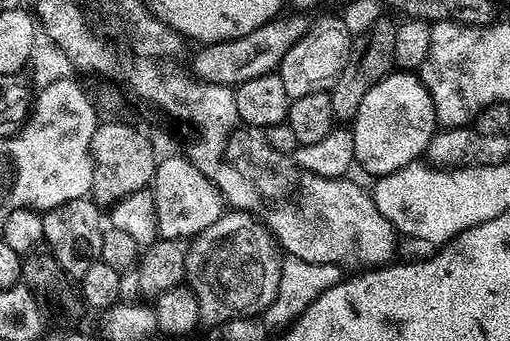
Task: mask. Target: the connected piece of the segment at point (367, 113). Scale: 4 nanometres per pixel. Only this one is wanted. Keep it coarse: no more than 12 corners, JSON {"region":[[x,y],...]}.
{"region":[[393,70],[351,120],[372,177],[417,162],[438,130],[419,74]]}

